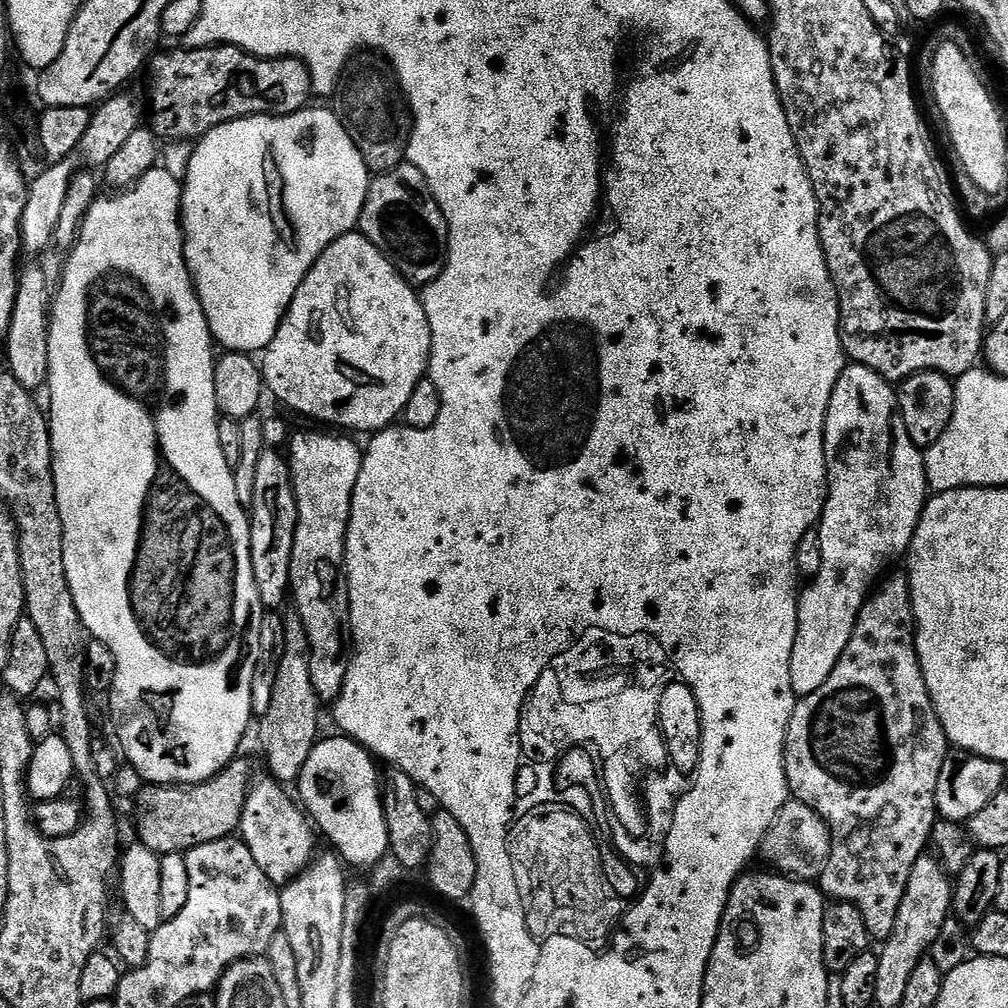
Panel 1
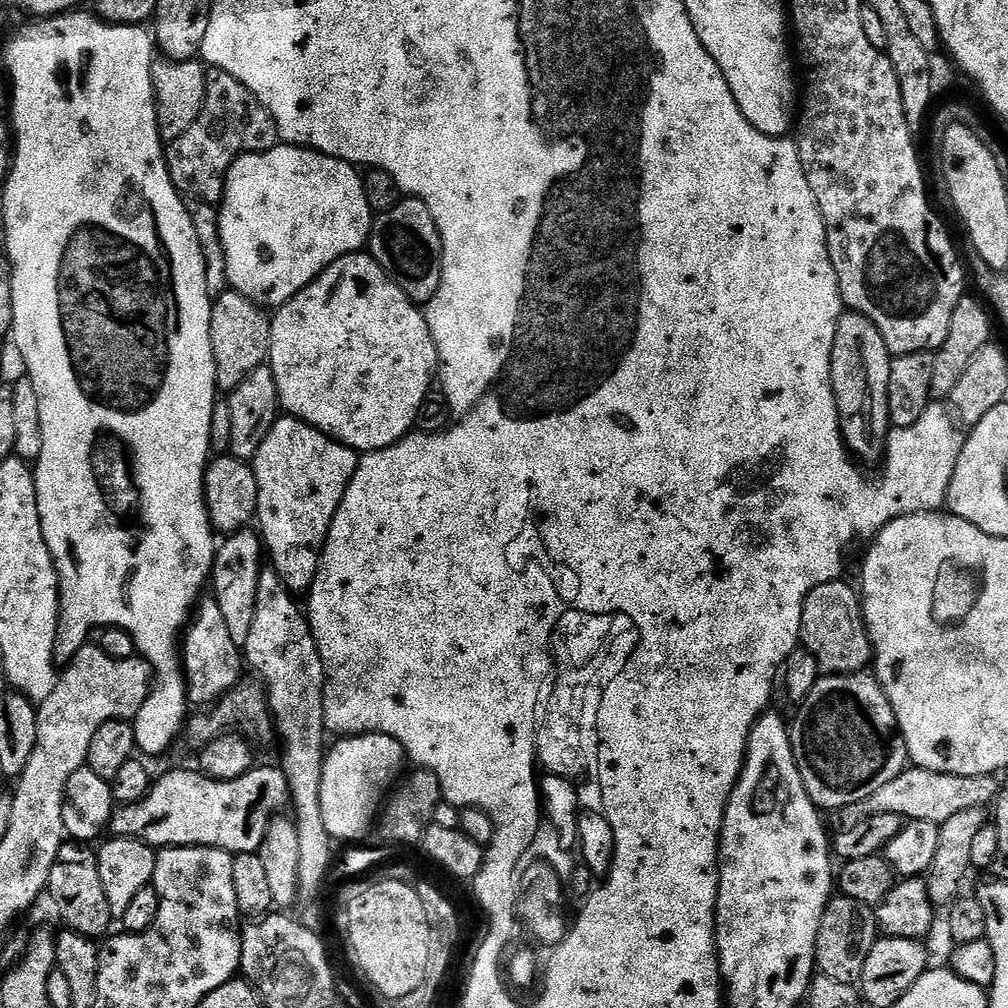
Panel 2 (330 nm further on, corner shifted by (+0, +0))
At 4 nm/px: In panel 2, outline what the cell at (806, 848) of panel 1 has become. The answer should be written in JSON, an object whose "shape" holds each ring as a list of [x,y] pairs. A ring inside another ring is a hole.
{"shape":[[[909,766],[902,774],[898,774],[898,778],[894,778],[894,782],[886,782],[882,790],[874,790],[868,800],[852,805],[850,812],[856,818],[874,814],[898,814],[905,821],[921,820],[942,825],[954,818],[954,814],[962,814],[964,810],[987,809],[1000,794],[1002,784],[996,780],[999,779],[995,775],[946,774]]]}

